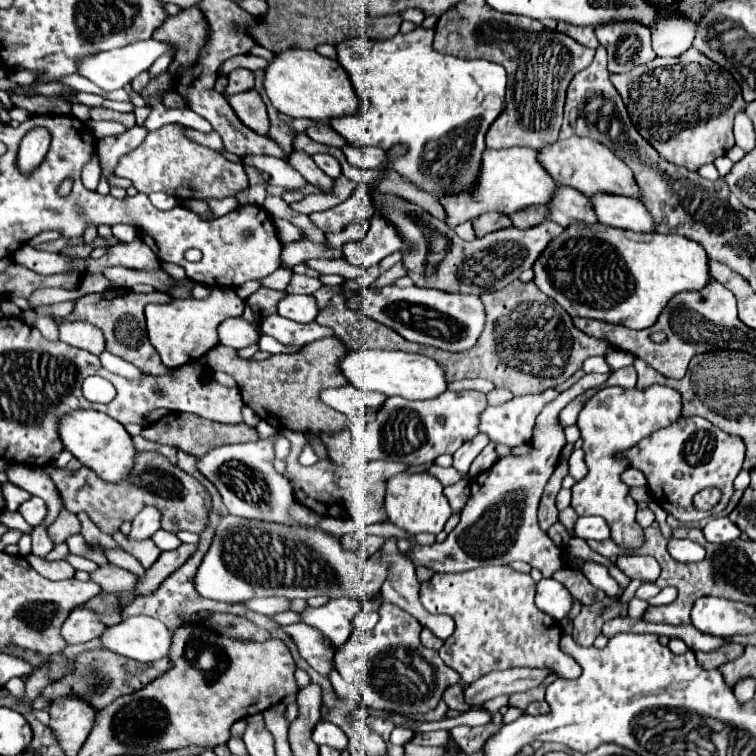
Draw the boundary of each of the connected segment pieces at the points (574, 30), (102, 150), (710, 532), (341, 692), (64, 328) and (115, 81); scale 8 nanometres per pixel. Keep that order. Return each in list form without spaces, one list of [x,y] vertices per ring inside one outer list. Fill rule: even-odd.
[[[552,19],[542,21],[542,23],[546,27],[550,27],[550,29],[554,29],[554,31],[560,31],[560,33],[570,35],[572,39],[576,39],[578,43],[582,43],[586,47],[596,49],[600,45],[598,39],[596,39],[596,35],[594,35],[594,29],[592,27],[574,27],[574,25],[568,25],[568,23],[562,23],[562,21],[552,21]]]
[[[134,125],[132,129],[124,131],[122,135],[116,137],[102,137],[98,141],[98,157],[100,157],[100,167],[102,167],[102,175],[100,175],[100,183],[96,191],[98,193],[110,193],[110,183],[108,179],[114,175],[114,169],[120,161],[120,157],[124,157],[124,153],[136,149],[142,141],[144,141],[146,129],[142,125]]]
[[[728,517],[710,519],[710,521],[704,525],[702,531],[704,531],[704,537],[706,537],[710,543],[728,543],[728,541],[740,537],[740,529],[738,529],[736,525],[732,525],[732,521],[728,521]]]
[[[332,671],[332,673],[330,673],[330,681],[332,681],[332,687],[334,687],[334,691],[336,691],[336,695],[338,695],[340,699],[354,699],[358,705],[362,705],[362,703],[360,703],[362,699],[360,699],[356,687],[350,685],[350,683],[346,683],[346,681],[338,675],[338,671]]]
[[[60,323],[60,341],[80,347],[84,351],[90,351],[94,355],[104,353],[106,345],[104,345],[104,335],[100,333],[100,329],[96,329],[90,323]]]
[[[146,39],[146,41],[136,41],[132,45],[126,45],[122,49],[112,49],[112,51],[102,51],[98,55],[86,57],[78,63],[78,75],[90,79],[92,83],[96,83],[100,89],[104,89],[106,93],[122,89],[126,83],[130,83],[134,77],[138,77],[142,71],[150,69],[150,65],[166,55],[166,53],[176,53],[176,47],[172,43],[166,41],[156,41],[156,39]]]

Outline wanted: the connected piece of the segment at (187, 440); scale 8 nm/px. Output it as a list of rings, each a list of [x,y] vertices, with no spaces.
[[[168,413],[162,417],[158,423],[150,423],[144,427],[142,437],[156,441],[156,443],[166,443],[172,447],[178,447],[194,457],[202,457],[208,453],[208,449],[214,449],[216,445],[232,445],[232,443],[246,443],[246,441],[256,441],[256,431],[248,425],[222,425],[222,423],[212,423],[202,417],[196,417],[192,413]]]

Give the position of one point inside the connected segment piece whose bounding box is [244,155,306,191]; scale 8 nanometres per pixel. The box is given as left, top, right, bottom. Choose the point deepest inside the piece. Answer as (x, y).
(282, 175)

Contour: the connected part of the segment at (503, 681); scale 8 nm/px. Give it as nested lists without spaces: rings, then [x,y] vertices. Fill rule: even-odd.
[[[506,669],[492,671],[474,681],[466,691],[464,699],[472,705],[484,705],[498,695],[514,695],[532,687],[538,687],[542,679],[552,673],[550,669]]]

